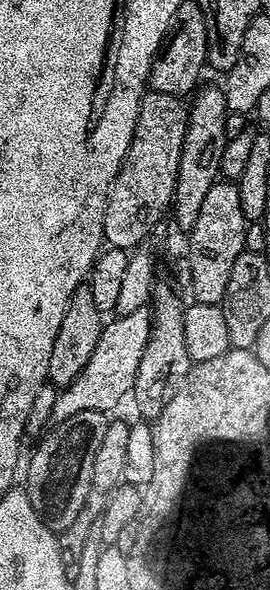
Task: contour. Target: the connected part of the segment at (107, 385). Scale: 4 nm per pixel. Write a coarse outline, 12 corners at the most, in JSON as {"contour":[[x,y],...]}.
{"contour":[[148,308],[105,323],[53,421],[108,414],[131,393],[151,336]]}

